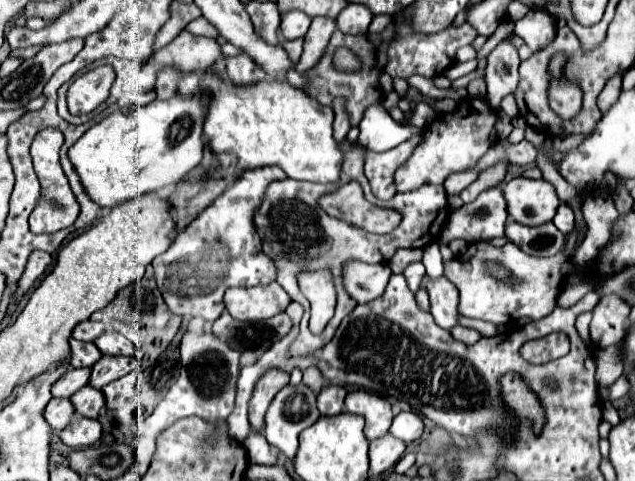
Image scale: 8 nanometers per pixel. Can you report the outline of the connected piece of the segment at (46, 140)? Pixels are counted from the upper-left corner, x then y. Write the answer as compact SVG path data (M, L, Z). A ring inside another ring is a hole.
M45 128L41 130L31 146L31 158L35 166L35 174L41 182L41 202L35 206L29 217L29 227L35 234L51 234L57 230L63 230L75 222L79 216L79 204L69 188L69 182L61 170L60 149L64 143L64 136L58 129Z

